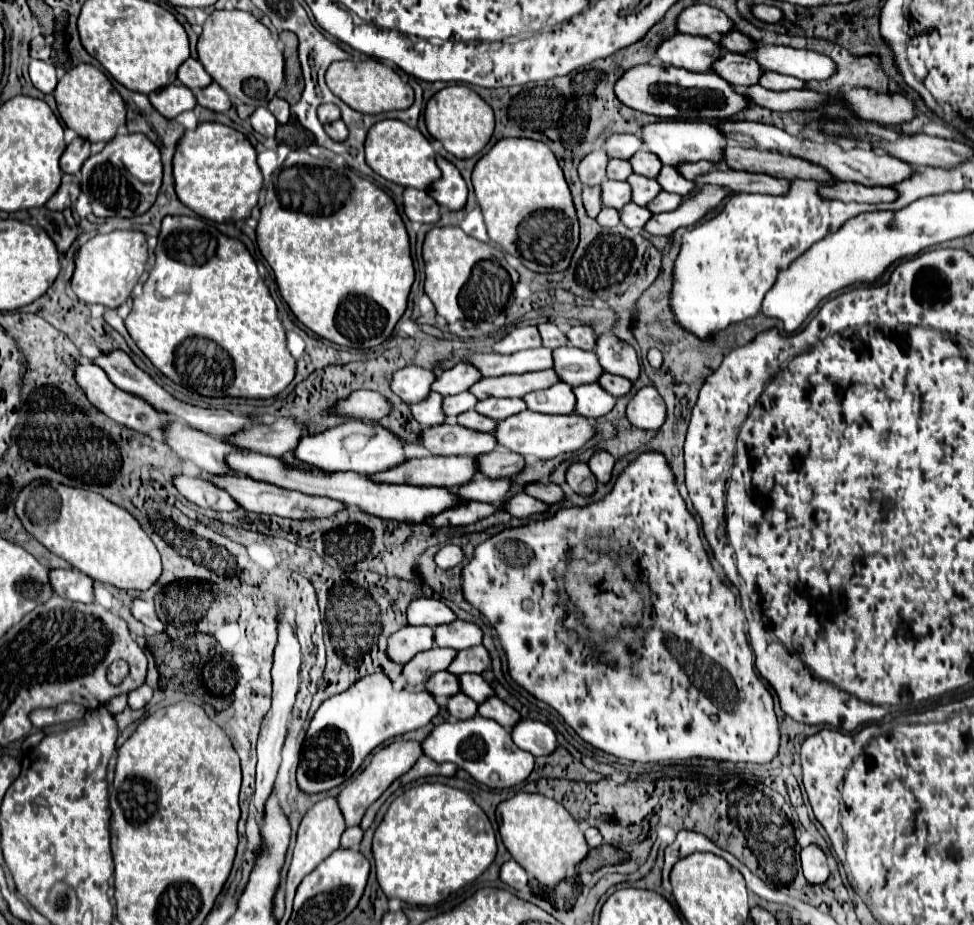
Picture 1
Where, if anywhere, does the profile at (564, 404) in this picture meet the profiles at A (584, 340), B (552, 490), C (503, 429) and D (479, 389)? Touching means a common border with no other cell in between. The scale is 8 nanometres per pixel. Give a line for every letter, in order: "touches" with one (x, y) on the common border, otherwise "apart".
A: apart
B: apart
C: touches (549, 414)
D: touches (541, 389)

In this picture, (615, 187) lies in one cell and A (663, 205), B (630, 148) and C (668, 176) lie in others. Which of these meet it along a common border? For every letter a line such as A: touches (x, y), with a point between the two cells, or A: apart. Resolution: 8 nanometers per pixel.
A: apart
B: apart
C: apart

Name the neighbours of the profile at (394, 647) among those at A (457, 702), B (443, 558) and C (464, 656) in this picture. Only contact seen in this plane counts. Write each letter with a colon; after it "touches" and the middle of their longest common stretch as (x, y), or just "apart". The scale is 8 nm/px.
A: apart
B: apart
C: apart

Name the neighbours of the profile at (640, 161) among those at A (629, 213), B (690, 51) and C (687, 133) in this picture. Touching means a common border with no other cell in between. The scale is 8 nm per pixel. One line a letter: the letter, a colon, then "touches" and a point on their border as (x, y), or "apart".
A: apart
B: apart
C: touches (654, 153)

